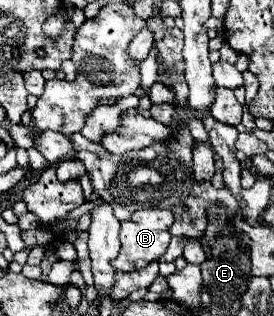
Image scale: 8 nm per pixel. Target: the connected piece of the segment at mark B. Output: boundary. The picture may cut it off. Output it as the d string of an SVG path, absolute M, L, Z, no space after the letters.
M150 208L134 212L130 220L122 222L122 250L114 260L114 268L132 272L158 260L170 244L172 234L168 228L172 222L172 210Z

